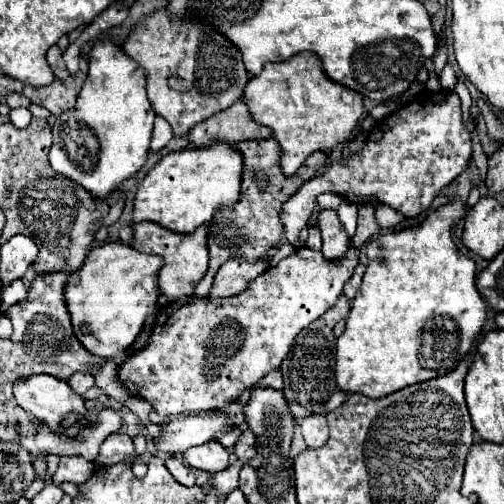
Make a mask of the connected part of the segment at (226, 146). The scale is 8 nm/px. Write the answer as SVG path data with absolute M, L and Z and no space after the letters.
M213 141L207 147L187 147L187 149L171 151L141 181L135 195L133 219L135 223L153 221L177 233L191 233L199 225L209 223L221 207L231 207L237 203L241 191L241 175L243 175L243 157L239 149L227 141Z

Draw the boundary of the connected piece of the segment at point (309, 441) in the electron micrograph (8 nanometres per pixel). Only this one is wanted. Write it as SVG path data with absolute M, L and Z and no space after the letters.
M309 415L309 417L303 417L299 423L301 423L301 433L305 437L307 447L315 449L325 445L325 441L329 439L329 425L325 415Z

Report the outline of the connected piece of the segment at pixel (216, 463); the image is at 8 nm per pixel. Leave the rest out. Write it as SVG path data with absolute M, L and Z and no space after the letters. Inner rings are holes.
M209 441L205 445L197 445L193 449L187 449L183 459L189 467L203 469L209 473L217 473L229 465L229 453L219 441Z

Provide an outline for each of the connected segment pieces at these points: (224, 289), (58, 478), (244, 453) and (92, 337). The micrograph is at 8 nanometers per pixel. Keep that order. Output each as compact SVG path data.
M245 257L227 259L215 275L215 283L211 287L209 297L229 297L245 291L249 283L269 267L265 259L249 261Z
M61 457L59 469L53 475L53 483L61 487L65 481L71 481L75 485L85 483L93 473L95 473L95 463L87 461L83 457Z
M253 431L241 433L241 437L235 445L235 455L247 463L251 457L255 457L255 453L257 453L257 437L253 437Z
M105 243L87 253L85 265L69 275L65 299L69 305L77 339L93 355L115 357L131 347L145 325L147 315L159 307L157 273L163 267L163 257L145 255L127 243Z

